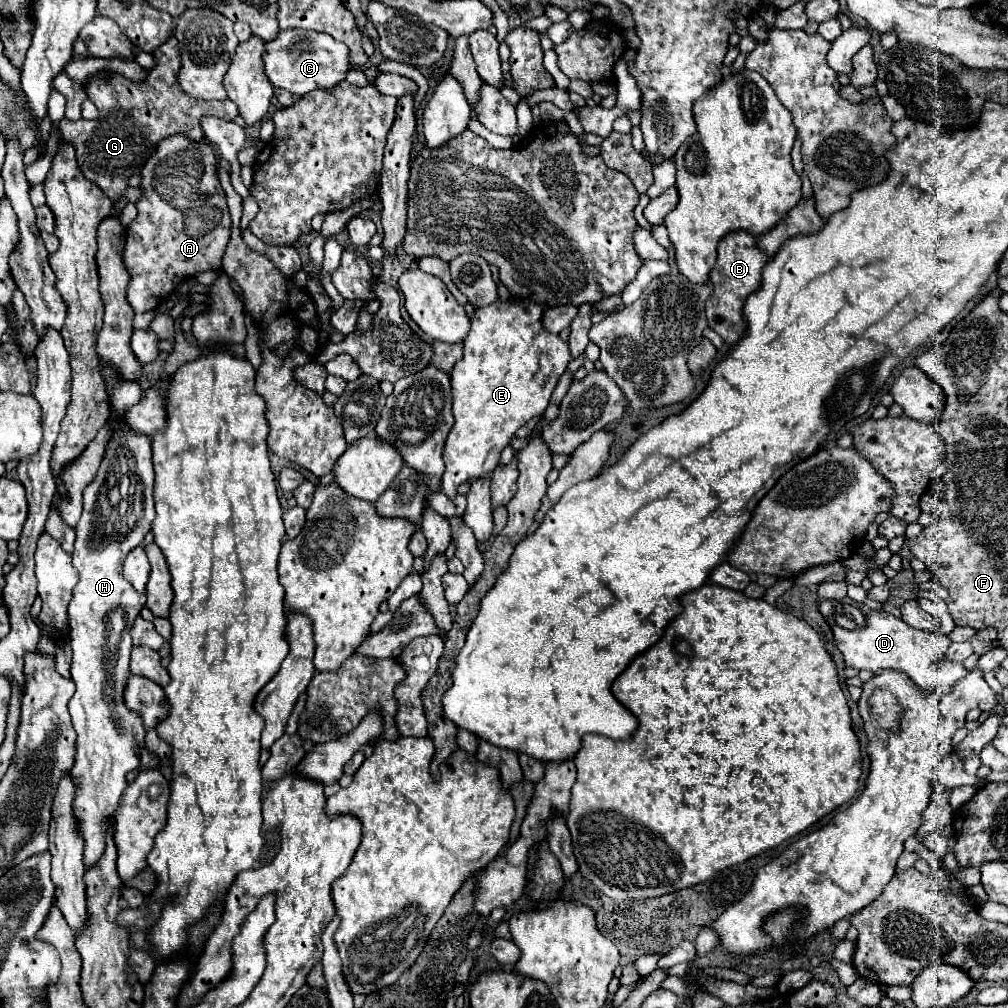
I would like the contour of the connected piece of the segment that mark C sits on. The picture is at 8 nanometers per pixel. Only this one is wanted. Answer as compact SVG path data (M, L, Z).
M304 29L280 31L274 41L266 43L264 53L266 75L276 89L286 89L296 97L302 97L314 89L330 89L346 77L348 71L348 49L334 41L326 33L314 33Z

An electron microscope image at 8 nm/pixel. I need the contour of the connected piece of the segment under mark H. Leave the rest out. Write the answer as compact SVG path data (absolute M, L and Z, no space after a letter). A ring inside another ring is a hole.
M114 423L114 437L106 449L106 459L102 461L96 479L84 489L84 511L78 521L76 529L76 543L74 543L74 555L72 565L76 567L80 581L74 587L74 597L68 605L68 637L72 645L72 679L76 683L76 693L68 703L74 729L78 733L76 741L76 761L72 767L74 781L78 783L76 793L76 815L80 821L80 833L84 835L84 865L92 865L104 851L104 835L108 831L108 825L112 821L112 815L118 807L122 789L126 783L126 773L138 765L138 757L134 749L138 749L138 741L146 735L142 729L142 721L134 717L134 713L126 713L122 705L122 685L126 683L126 673L130 673L130 653L132 653L132 641L130 641L130 625L138 617L140 609L144 607L146 597L140 595L130 581L122 575L122 563L126 559L126 553L134 549L136 545L142 545L146 533L152 529L154 521L154 499L152 499L152 487L154 487L154 465L152 465L152 439L134 435L130 429L126 429L120 423Z

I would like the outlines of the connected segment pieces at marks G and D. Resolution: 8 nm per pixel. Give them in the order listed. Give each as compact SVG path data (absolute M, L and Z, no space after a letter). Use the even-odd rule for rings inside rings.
M170 37L152 55L154 67L146 69L146 77L142 81L132 81L110 71L92 75L86 81L84 89L88 99L98 105L98 119L62 119L58 125L62 141L76 149L80 173L88 181L98 185L112 203L118 203L122 199L124 191L128 189L128 179L138 173L152 157L158 141L178 133L190 137L192 141L204 141L206 135L202 131L202 117L214 115L226 121L234 121L234 117L238 115L230 99L202 101L186 97L186 93L178 89L178 83L174 83L174 75L180 69L180 49L176 37Z
M844 597L842 601L820 601L818 609L824 615L826 623L830 625L836 645L842 651L848 667L866 669L866 671L872 671L874 675L888 669L896 669L896 671L906 673L922 691L928 691L938 697L952 693L956 681L968 675L968 669L960 661L950 661L946 657L950 639L938 631L926 633L926 631L914 629L890 613L862 607L860 603L854 603L848 597ZM850 611L860 611L866 619L866 625L860 627L854 621Z

